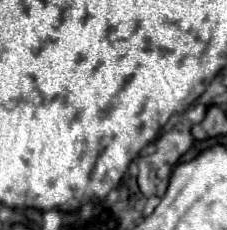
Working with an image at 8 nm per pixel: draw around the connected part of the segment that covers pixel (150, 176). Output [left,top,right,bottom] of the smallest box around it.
[139,120,193,196]

